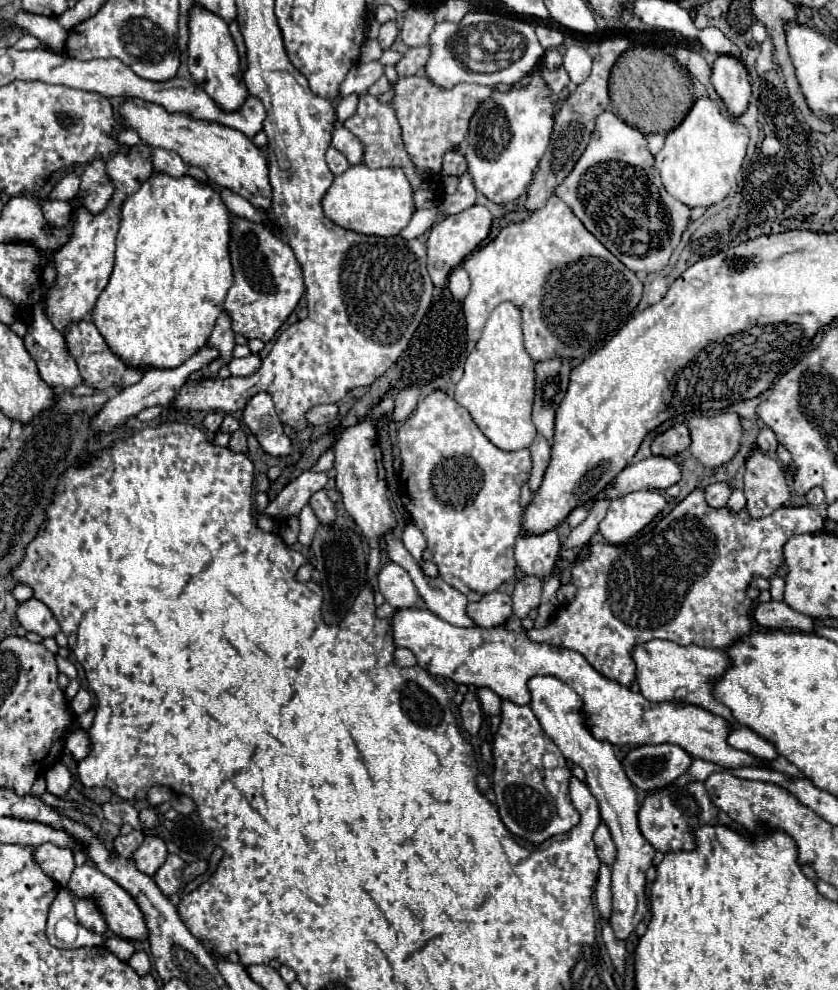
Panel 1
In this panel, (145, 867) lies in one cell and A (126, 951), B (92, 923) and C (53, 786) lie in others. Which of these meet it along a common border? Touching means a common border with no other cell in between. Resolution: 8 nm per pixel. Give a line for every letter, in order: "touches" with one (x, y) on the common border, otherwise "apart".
A: apart
B: apart
C: apart

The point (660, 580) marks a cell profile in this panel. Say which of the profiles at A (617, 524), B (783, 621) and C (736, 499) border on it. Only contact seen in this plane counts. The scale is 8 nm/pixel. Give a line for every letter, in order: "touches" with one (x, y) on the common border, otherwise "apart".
A: touches (624, 542)
B: touches (752, 614)
C: touches (735, 511)

